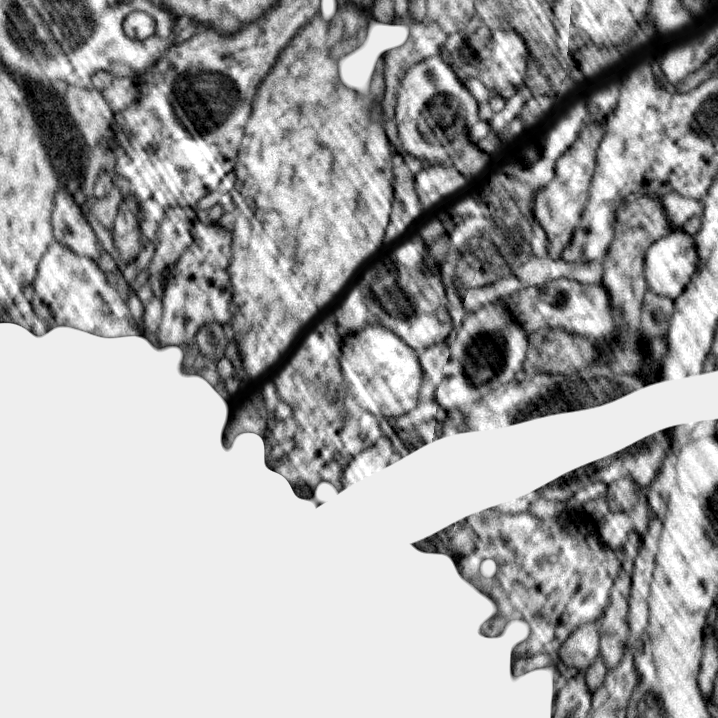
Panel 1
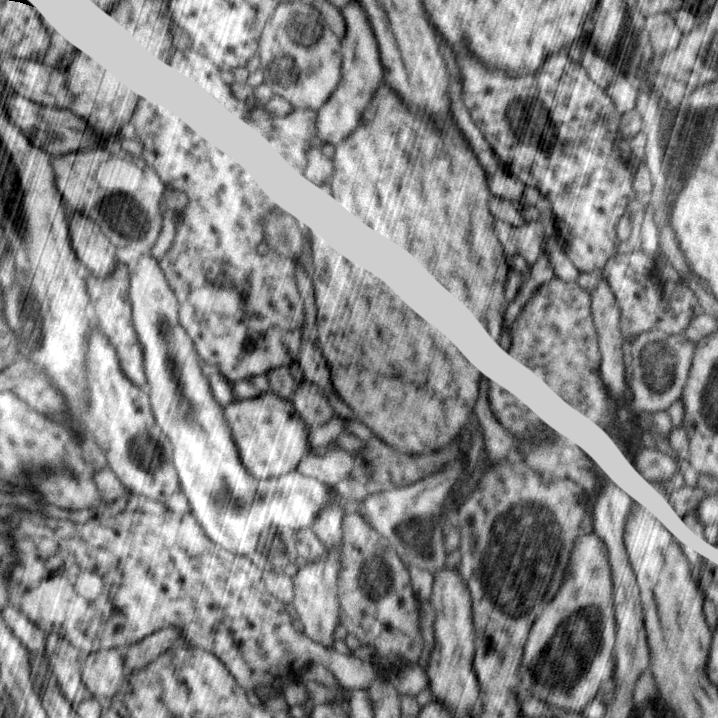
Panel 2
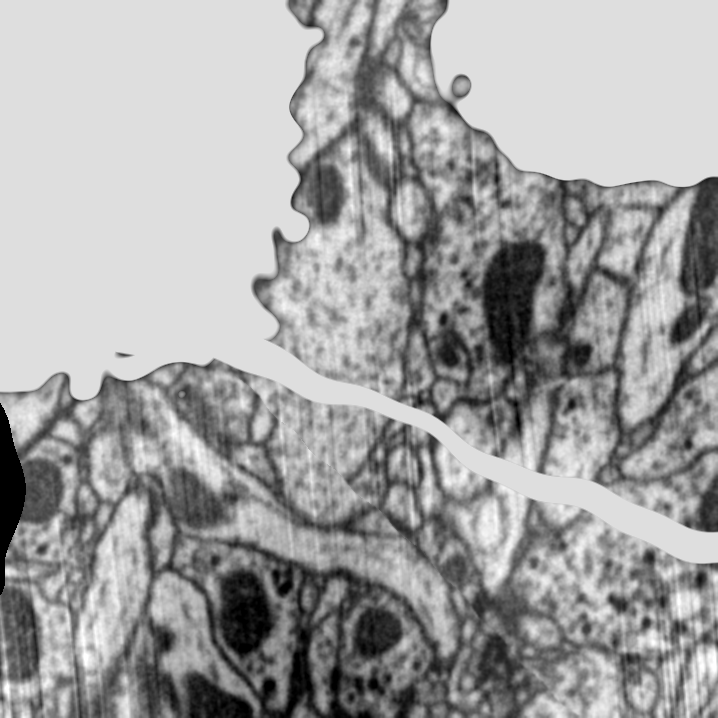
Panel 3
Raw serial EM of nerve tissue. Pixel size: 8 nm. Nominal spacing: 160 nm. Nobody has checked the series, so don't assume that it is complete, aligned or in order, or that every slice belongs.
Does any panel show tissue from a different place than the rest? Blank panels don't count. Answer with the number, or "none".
none

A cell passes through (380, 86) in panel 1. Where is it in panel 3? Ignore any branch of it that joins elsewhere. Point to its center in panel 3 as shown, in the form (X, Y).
(329, 329)

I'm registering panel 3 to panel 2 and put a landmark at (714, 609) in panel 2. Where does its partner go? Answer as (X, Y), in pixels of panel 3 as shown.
(56, 670)

